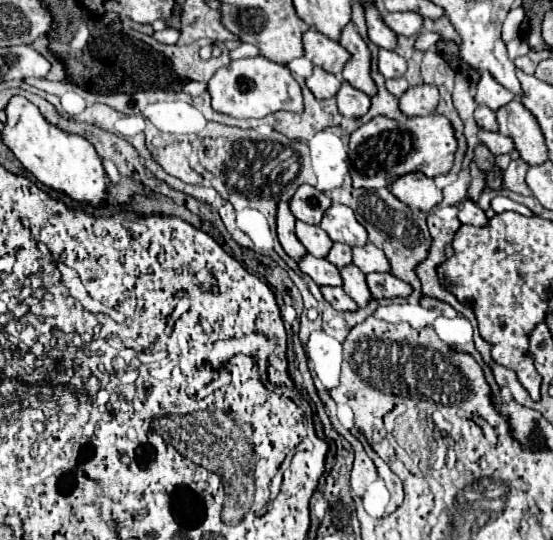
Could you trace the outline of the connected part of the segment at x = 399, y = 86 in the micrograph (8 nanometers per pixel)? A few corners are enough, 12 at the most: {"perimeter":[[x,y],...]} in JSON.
{"perimeter":[[405,77],[389,79],[387,89],[401,97],[409,83]]}

